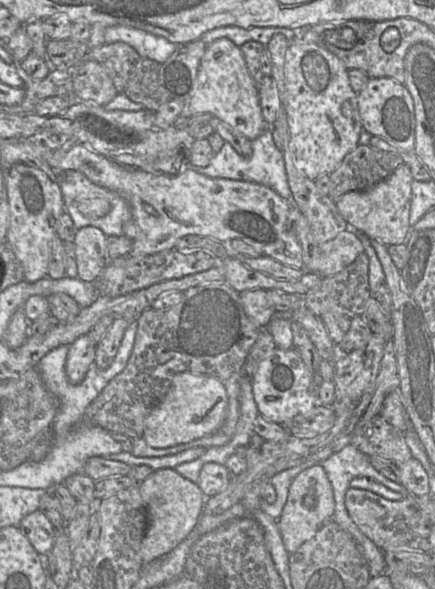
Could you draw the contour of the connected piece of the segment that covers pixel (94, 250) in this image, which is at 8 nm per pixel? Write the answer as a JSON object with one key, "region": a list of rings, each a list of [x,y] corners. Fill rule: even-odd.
{"region":[[[93,226],[77,230],[74,238],[78,278],[94,282],[109,259],[107,256],[106,235]]]}

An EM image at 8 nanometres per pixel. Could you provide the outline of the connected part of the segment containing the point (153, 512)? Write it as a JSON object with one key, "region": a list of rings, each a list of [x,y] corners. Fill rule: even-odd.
{"region":[[[173,468],[155,470],[140,482],[140,494],[147,511],[147,530],[141,544],[143,567],[179,545],[197,525],[204,512],[206,497],[198,483],[183,477]]]}

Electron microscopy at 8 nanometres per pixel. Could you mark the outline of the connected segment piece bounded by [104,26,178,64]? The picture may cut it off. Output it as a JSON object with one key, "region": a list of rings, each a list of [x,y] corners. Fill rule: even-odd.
{"region":[[[128,26],[107,27],[104,41],[106,44],[124,42],[134,48],[142,59],[151,59],[159,64],[165,62],[178,46],[163,37]]]}

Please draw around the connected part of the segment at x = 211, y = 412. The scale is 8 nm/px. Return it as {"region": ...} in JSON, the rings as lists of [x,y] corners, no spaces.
{"region":[[[181,372],[145,420],[143,437],[155,448],[186,443],[217,431],[226,419],[228,396],[224,381],[206,374]]]}

